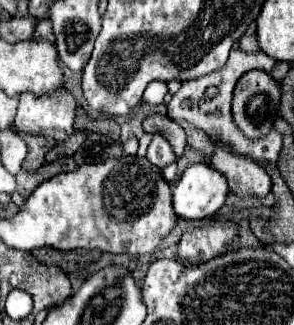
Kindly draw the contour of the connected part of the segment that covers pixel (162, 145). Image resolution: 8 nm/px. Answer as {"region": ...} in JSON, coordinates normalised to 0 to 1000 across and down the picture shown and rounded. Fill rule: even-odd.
{"region":[[[537,409],[517,415],[517,434],[510,434],[503,465],[497,465],[497,483],[510,489],[510,502],[524,502],[524,508],[544,514],[544,520],[599,495],[599,477],[592,477],[578,440],[565,434],[565,422],[551,422],[551,415],[537,415]]]}

